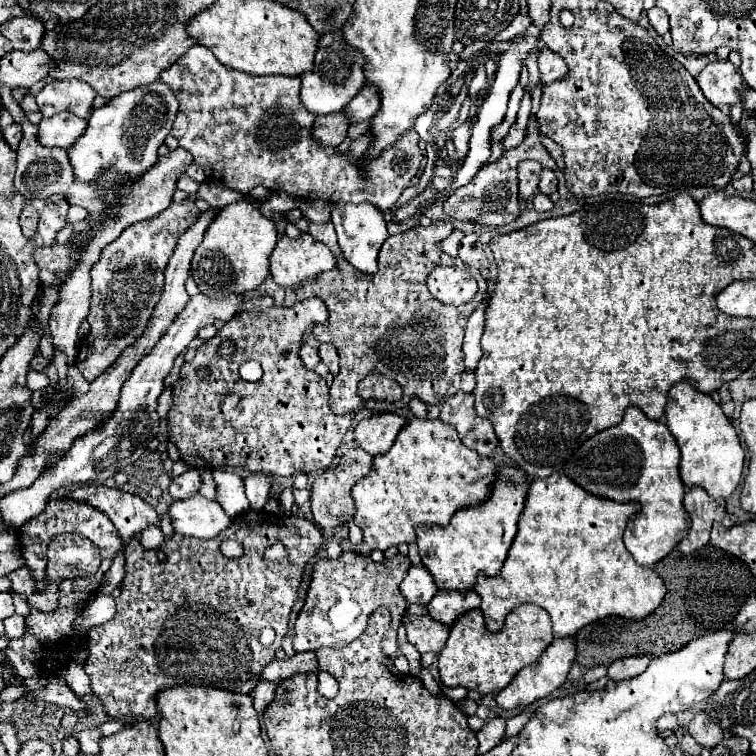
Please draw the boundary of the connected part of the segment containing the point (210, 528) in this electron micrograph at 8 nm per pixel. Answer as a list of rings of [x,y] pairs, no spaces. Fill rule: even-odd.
[[[190,497],[182,501],[174,501],[166,515],[172,519],[172,527],[180,535],[198,537],[198,539],[214,539],[220,531],[230,525],[230,517],[222,511],[222,507],[206,497]]]

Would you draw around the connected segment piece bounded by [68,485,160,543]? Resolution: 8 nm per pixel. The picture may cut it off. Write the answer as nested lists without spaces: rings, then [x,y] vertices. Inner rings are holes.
[[[86,485],[70,491],[68,497],[84,501],[106,513],[124,543],[138,537],[146,527],[160,525],[160,517],[150,503],[120,489],[110,489],[106,485]]]

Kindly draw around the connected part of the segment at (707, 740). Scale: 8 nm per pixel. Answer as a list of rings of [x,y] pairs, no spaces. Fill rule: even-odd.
[[[704,711],[694,715],[694,719],[690,721],[688,731],[704,747],[714,747],[724,737],[724,733],[718,727],[718,723],[714,723],[714,719],[710,719],[710,715],[706,715]]]

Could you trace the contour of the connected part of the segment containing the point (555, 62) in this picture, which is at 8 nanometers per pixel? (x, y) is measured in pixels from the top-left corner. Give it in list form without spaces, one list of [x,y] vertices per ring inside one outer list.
[[[542,47],[542,49],[540,49],[538,67],[540,67],[540,79],[542,79],[544,83],[558,81],[558,79],[562,79],[562,75],[566,75],[566,71],[568,71],[566,61],[564,61],[560,55],[556,55],[554,51],[550,51],[548,47]]]

